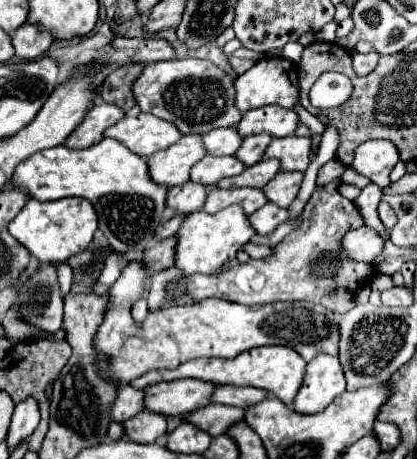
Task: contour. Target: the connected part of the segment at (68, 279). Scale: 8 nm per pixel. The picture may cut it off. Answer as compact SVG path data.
M50 263L50 265L58 271L60 291L62 291L62 297L66 297L70 293L70 285L72 285L72 269L68 263Z

